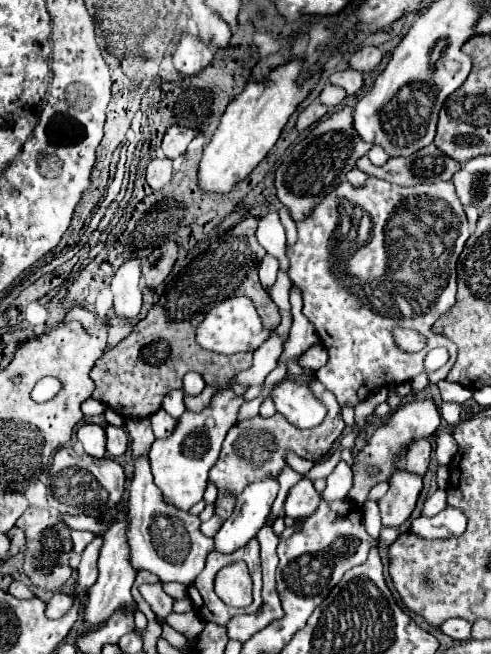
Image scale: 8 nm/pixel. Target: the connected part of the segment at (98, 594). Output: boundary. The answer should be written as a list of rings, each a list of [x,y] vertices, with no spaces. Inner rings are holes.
[[[123,518],[119,522],[115,522],[105,534],[105,542],[101,548],[101,556],[99,556],[99,578],[95,582],[95,586],[89,590],[89,598],[87,598],[87,606],[85,606],[85,616],[83,616],[83,624],[85,628],[97,628],[101,624],[105,624],[117,610],[125,610],[125,612],[135,612],[135,602],[131,598],[131,586],[135,582],[137,570],[133,566],[129,566],[129,544],[125,542],[125,526],[129,526],[129,520]]]

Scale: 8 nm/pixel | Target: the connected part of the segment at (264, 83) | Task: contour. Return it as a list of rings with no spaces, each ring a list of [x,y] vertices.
[[[295,58],[285,66],[277,66],[277,70],[273,70],[273,74],[269,74],[269,78],[263,78],[261,82],[249,80],[243,92],[227,104],[221,124],[215,130],[211,142],[205,146],[203,158],[199,162],[199,186],[203,190],[221,194],[229,192],[275,146],[289,116],[313,90],[313,82],[297,86],[297,74],[301,74],[301,66],[305,66],[305,58]]]

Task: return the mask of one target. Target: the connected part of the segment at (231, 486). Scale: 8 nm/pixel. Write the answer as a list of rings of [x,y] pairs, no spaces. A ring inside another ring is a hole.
[[[315,378],[313,380],[313,388],[315,388],[315,396],[327,406],[327,416],[325,420],[315,426],[313,430],[297,430],[297,426],[289,424],[281,414],[275,414],[271,418],[261,418],[261,416],[255,416],[251,420],[243,420],[239,424],[235,424],[229,432],[227,432],[227,438],[223,442],[223,450],[219,454],[219,460],[215,462],[215,466],[209,470],[209,480],[217,486],[219,490],[219,498],[217,498],[217,510],[215,510],[215,516],[201,524],[201,532],[205,536],[215,536],[217,530],[221,528],[221,524],[229,518],[229,514],[233,512],[235,508],[235,498],[229,498],[229,496],[223,496],[225,490],[233,492],[235,496],[241,494],[245,490],[247,484],[251,482],[257,482],[261,480],[263,476],[277,476],[281,472],[281,468],[285,466],[285,452],[287,450],[293,450],[295,454],[299,454],[301,458],[307,458],[307,460],[313,460],[317,462],[319,458],[323,458],[331,444],[339,438],[339,434],[343,432],[345,428],[345,422],[341,418],[341,406],[337,402],[337,398],[333,398],[333,392],[325,390],[325,386],[321,386],[321,382]]]

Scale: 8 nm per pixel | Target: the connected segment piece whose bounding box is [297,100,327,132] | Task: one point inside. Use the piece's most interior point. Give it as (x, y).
(315, 111)

